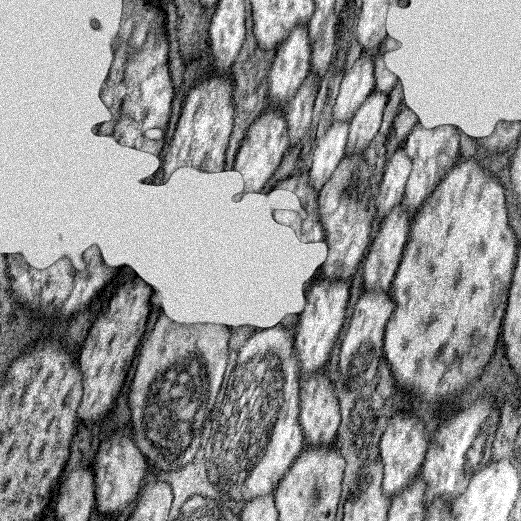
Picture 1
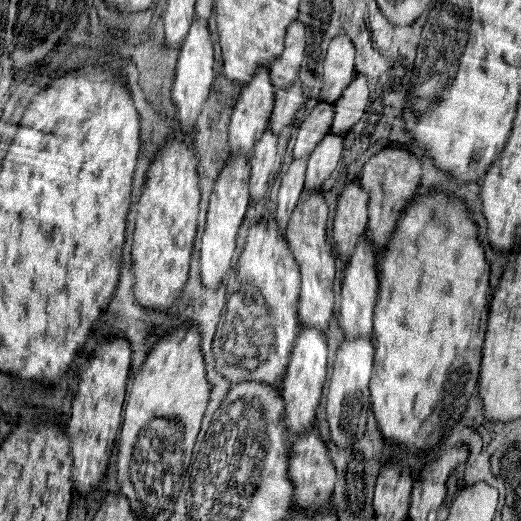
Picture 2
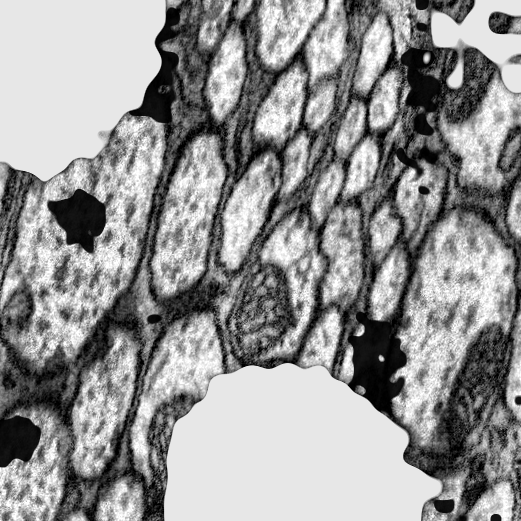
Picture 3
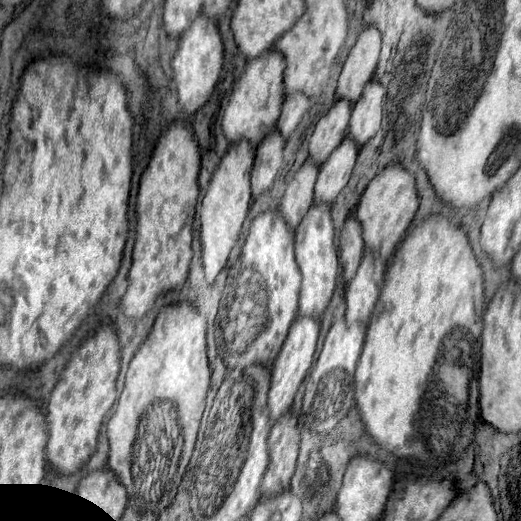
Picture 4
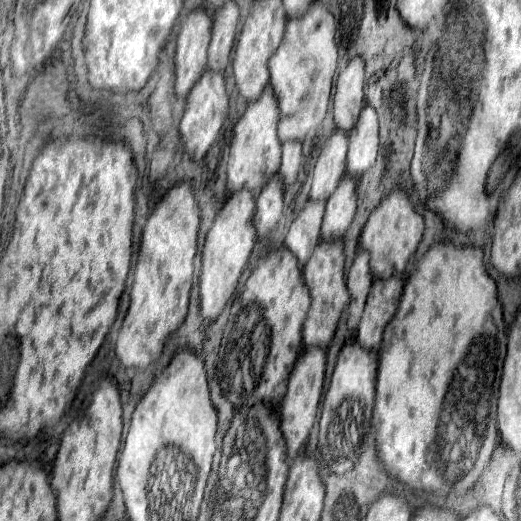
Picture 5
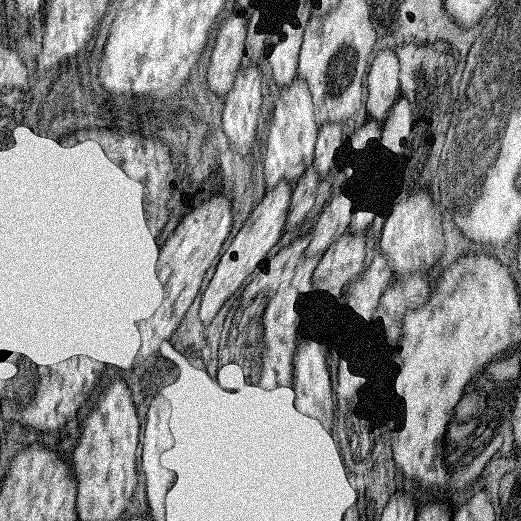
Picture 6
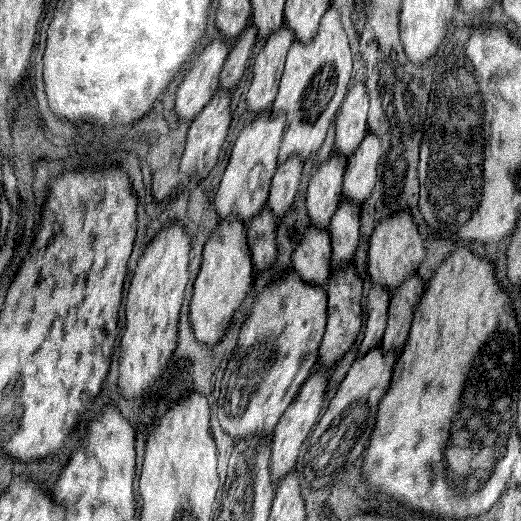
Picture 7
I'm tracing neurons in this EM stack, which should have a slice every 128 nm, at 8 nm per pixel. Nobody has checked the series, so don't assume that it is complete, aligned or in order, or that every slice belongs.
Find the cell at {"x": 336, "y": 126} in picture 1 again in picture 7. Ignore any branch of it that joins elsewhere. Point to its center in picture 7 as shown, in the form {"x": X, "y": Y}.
{"x": 312, "y": 264}

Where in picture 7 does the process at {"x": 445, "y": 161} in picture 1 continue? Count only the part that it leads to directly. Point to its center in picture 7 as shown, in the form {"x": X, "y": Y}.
{"x": 397, "y": 250}

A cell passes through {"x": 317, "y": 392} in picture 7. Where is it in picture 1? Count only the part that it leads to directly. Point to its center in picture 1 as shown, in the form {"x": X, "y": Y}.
{"x": 324, "y": 311}

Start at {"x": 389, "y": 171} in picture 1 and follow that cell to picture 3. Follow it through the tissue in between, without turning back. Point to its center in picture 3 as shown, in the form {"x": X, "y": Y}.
{"x": 385, "y": 228}

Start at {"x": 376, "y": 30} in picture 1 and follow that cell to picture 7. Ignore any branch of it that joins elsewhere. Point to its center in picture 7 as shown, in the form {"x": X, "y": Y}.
{"x": 352, "y": 123}

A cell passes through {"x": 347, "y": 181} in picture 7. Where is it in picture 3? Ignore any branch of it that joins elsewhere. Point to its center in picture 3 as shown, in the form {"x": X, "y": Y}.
{"x": 382, "y": 107}

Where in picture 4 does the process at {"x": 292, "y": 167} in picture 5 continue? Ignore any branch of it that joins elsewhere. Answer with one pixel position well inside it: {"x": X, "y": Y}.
{"x": 294, "y": 108}

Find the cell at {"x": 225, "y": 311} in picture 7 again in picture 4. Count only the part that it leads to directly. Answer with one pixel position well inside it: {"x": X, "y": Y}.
{"x": 230, "y": 197}

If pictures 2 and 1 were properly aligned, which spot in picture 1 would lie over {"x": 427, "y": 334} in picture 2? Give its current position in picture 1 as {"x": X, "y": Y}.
{"x": 454, "y": 295}

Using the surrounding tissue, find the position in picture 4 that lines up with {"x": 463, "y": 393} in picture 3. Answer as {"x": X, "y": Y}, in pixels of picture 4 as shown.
{"x": 432, "y": 393}

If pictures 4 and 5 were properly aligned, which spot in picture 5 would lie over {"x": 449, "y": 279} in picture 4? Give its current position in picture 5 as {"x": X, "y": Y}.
{"x": 462, "y": 287}

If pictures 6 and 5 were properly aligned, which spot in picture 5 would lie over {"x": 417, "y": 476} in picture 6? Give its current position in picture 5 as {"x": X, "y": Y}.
{"x": 412, "y": 489}

